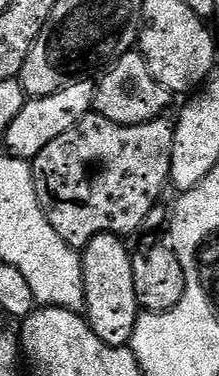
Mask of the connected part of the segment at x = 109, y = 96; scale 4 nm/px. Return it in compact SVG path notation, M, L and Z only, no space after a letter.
M132 51L124 57L118 57L115 64L98 78L94 112L118 125L140 125L160 120L171 101L173 94L161 83L157 83L157 79L153 79L142 53Z

